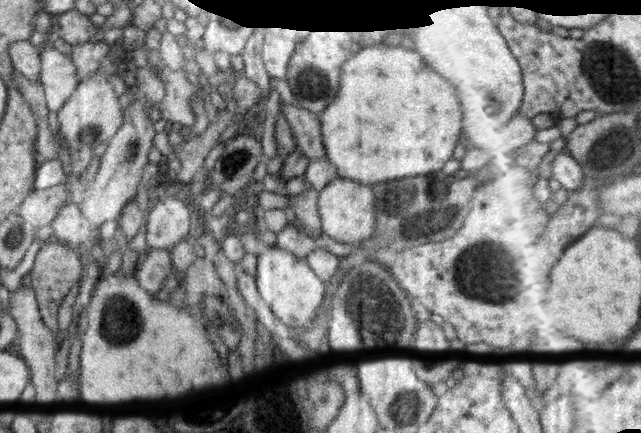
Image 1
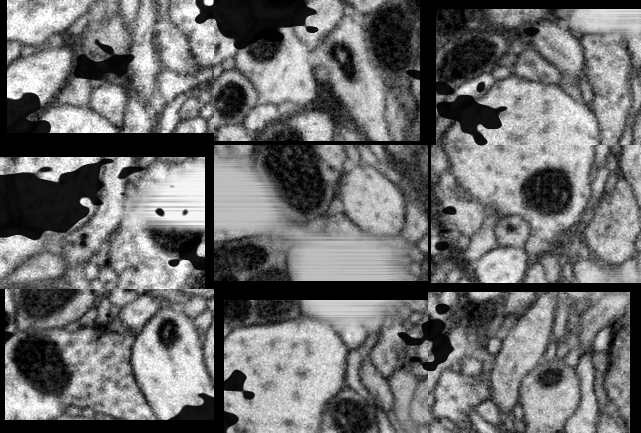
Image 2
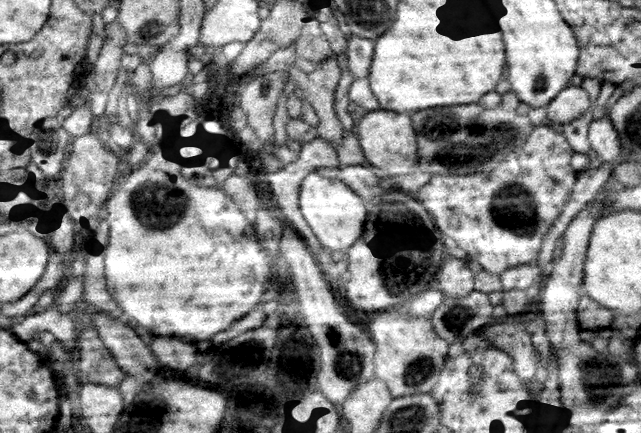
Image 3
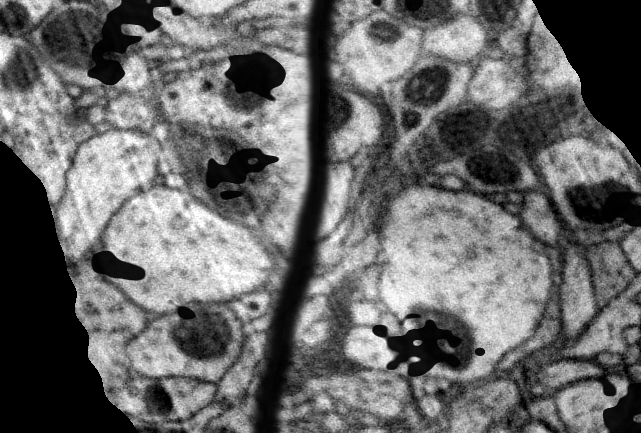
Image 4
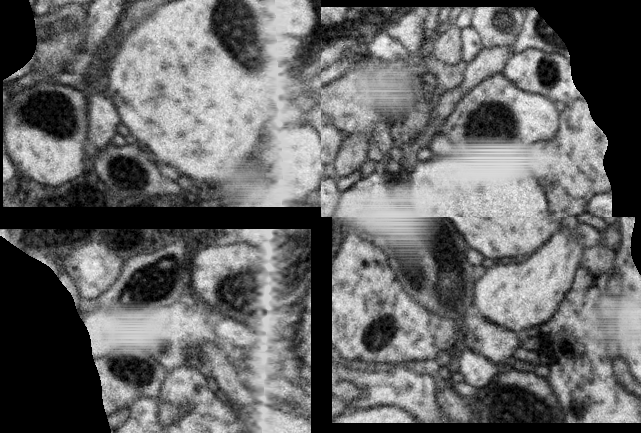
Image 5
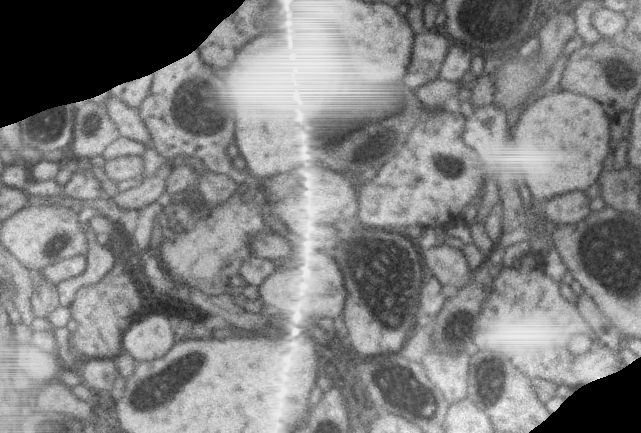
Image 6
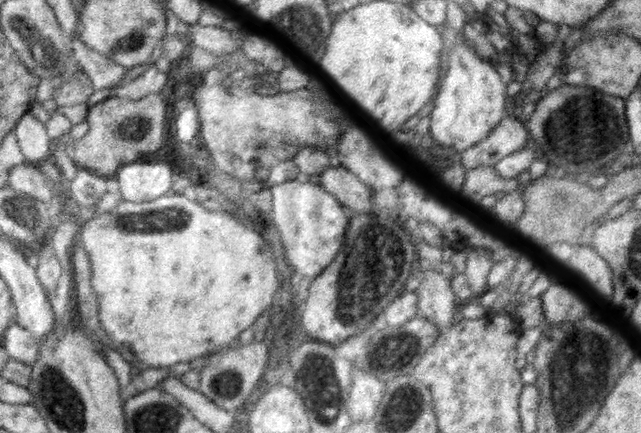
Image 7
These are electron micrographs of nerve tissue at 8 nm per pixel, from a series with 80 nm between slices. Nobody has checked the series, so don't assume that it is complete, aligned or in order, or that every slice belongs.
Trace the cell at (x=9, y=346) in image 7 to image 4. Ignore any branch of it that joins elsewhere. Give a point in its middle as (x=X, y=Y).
(x=604, y=332)

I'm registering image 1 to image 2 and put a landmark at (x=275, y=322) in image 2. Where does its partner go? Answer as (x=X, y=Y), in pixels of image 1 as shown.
(x=398, y=178)

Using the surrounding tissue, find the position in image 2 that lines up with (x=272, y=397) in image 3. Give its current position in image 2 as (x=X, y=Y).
(x=410, y=11)

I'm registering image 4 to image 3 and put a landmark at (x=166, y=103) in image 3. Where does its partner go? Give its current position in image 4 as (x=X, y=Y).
(x=370, y=402)

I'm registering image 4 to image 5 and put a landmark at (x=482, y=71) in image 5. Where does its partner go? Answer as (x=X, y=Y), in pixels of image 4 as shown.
(x=230, y=385)

